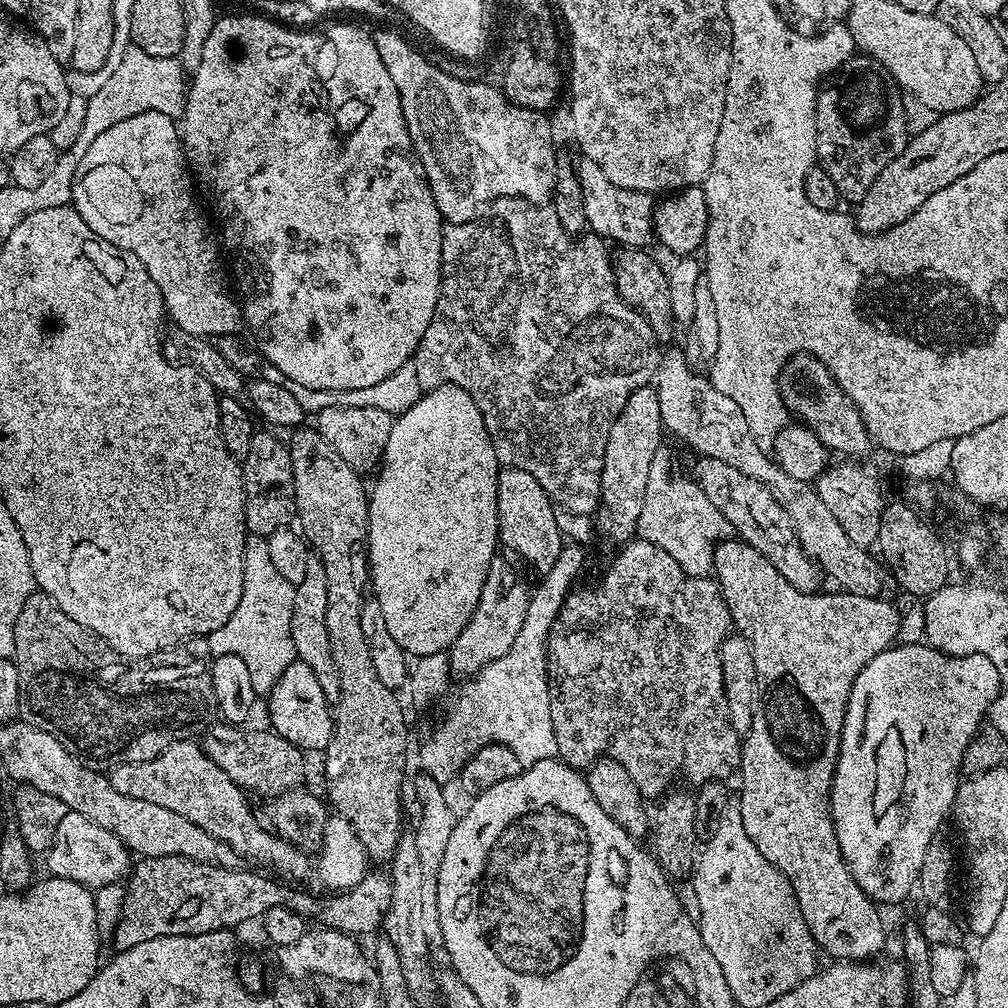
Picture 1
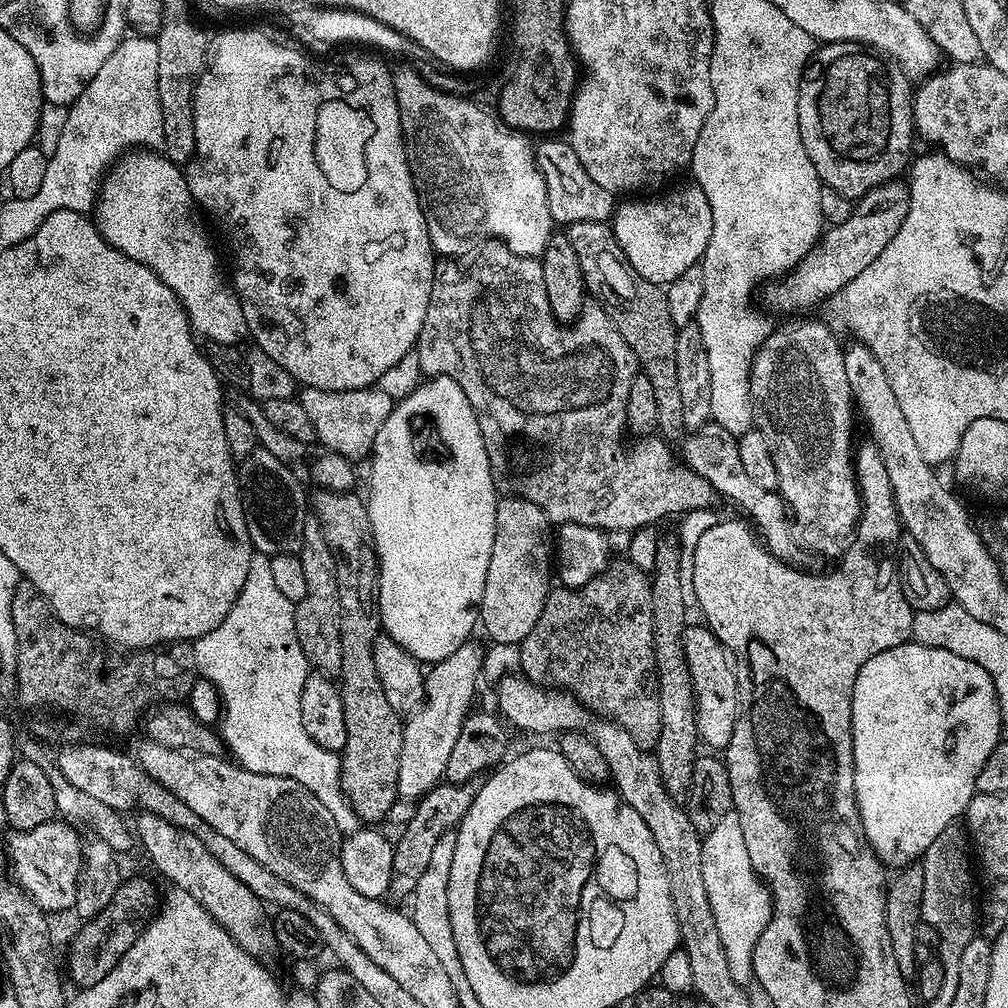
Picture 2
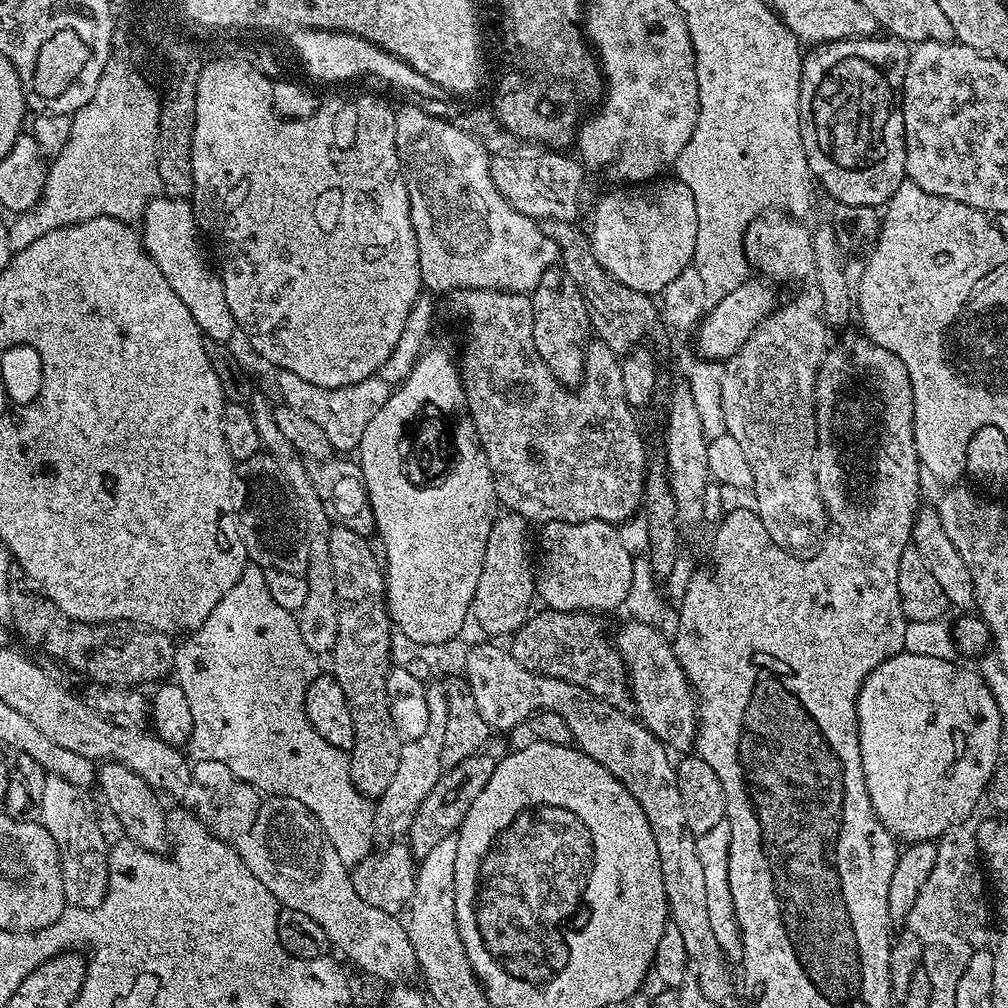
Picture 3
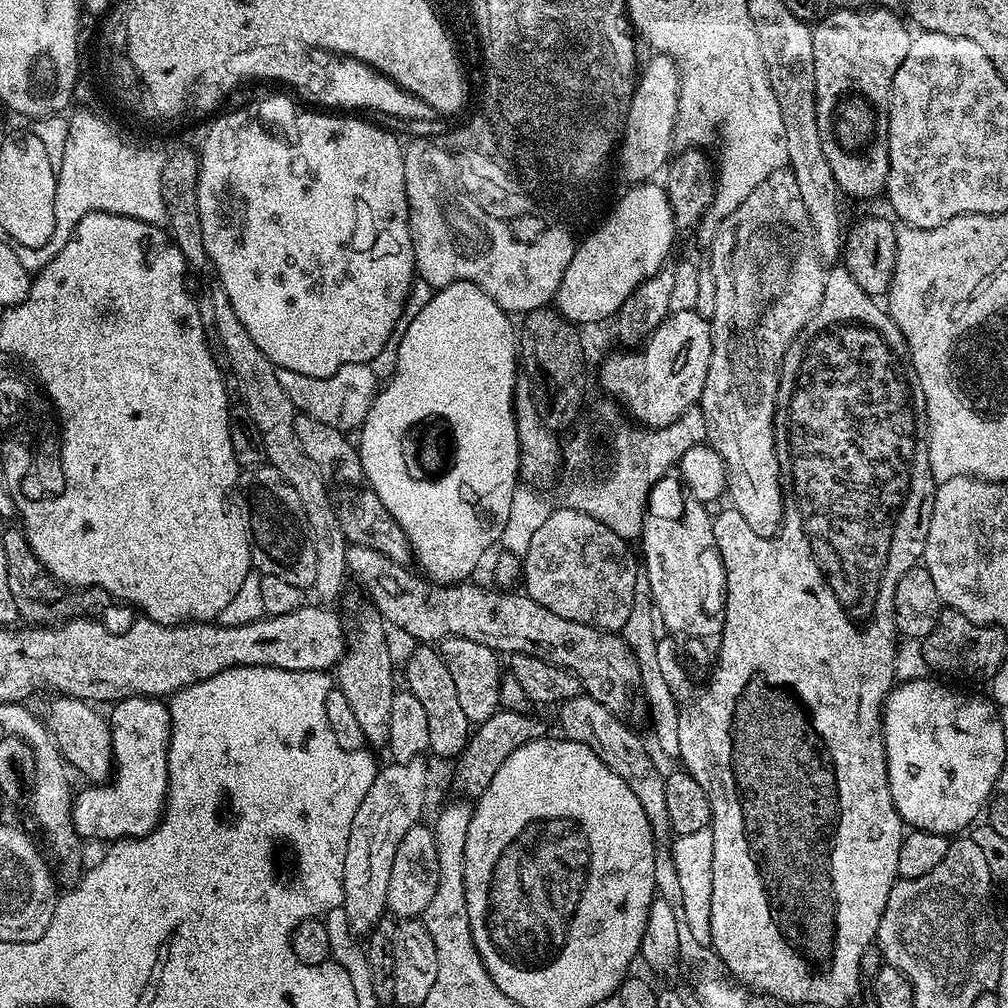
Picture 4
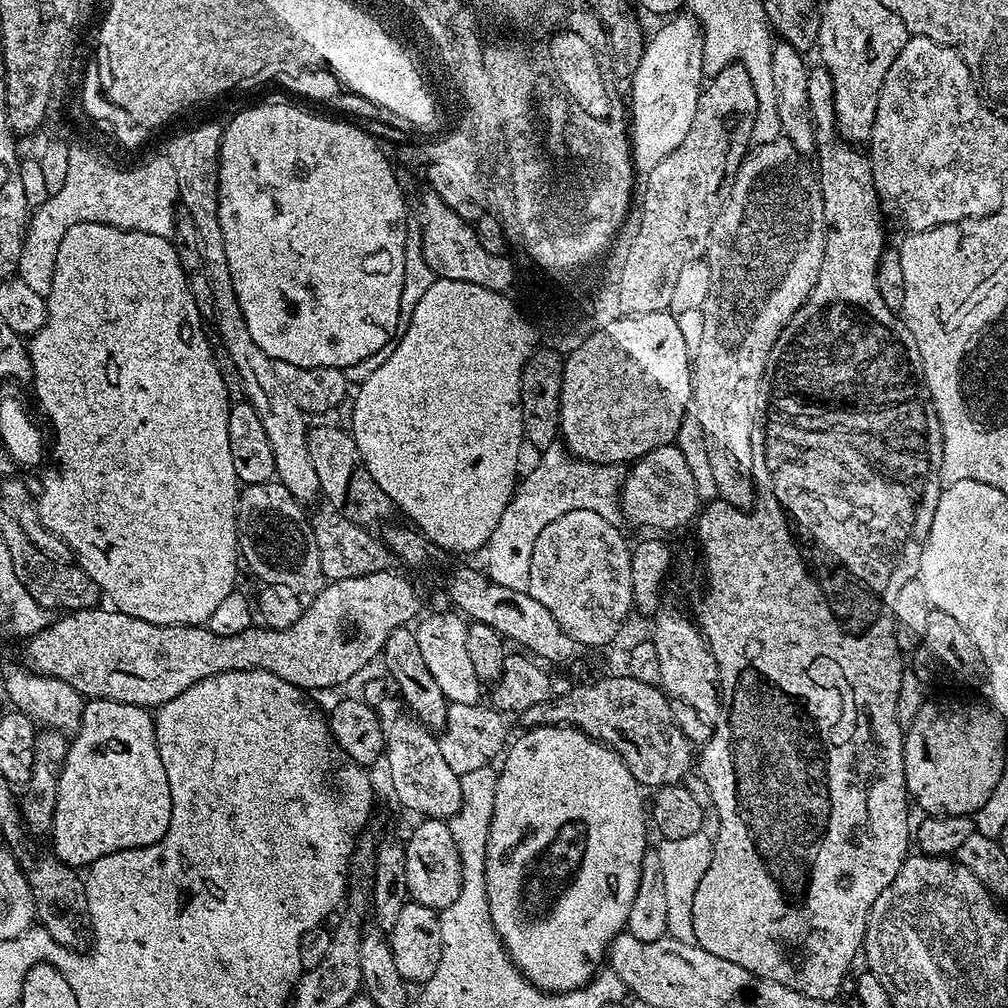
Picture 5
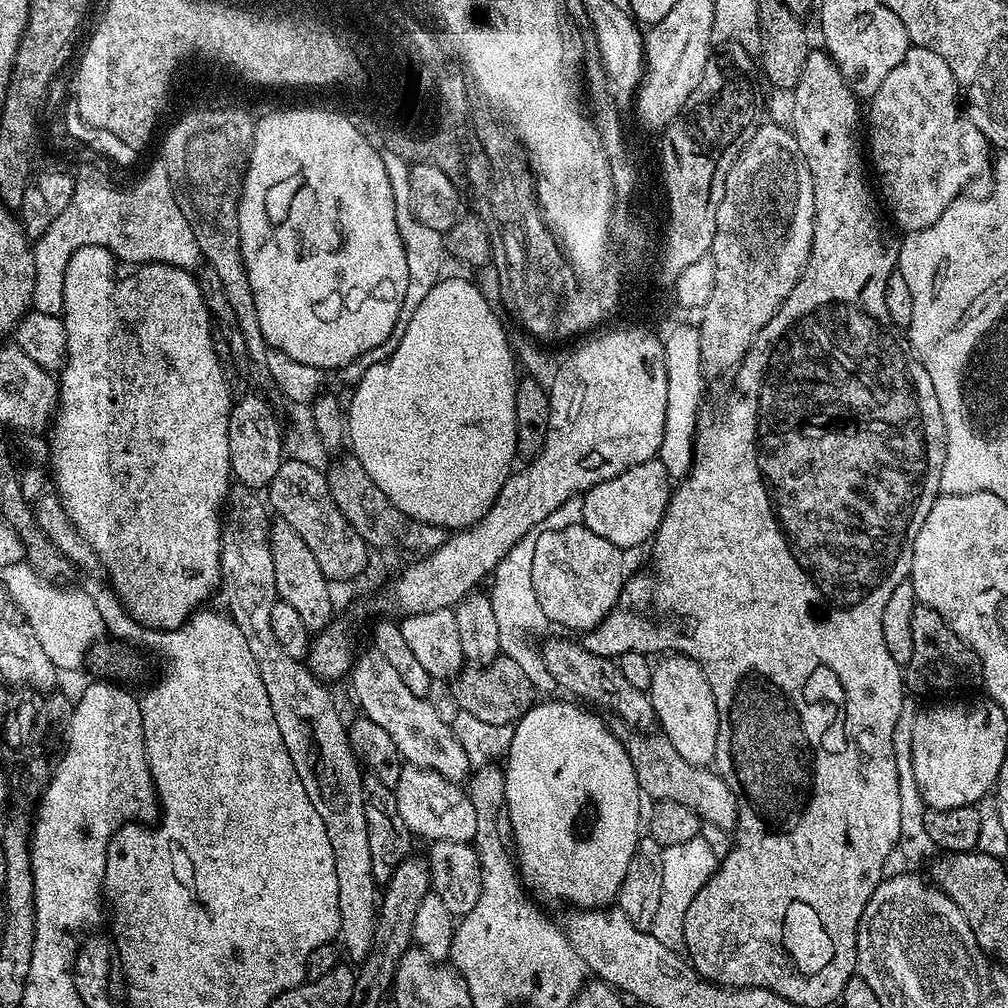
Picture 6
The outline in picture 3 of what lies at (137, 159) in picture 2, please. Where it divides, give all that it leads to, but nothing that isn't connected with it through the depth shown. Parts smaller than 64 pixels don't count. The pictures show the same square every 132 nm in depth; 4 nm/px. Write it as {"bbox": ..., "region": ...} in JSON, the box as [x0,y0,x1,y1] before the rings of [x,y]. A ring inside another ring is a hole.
{"bbox":[138,194,238,341],"region":[[[157,194],[145,203],[143,220],[144,225],[139,225],[138,235],[144,249],[148,251],[148,256],[158,266],[158,270],[162,270],[166,282],[174,286],[174,294],[178,294],[178,298],[186,302],[186,310],[190,310],[201,333],[209,340],[231,341],[231,336],[238,332],[236,319],[234,314],[230,314],[230,306],[226,303],[226,290],[209,257],[206,252],[204,257],[203,250],[196,248],[200,240],[202,244],[202,233],[196,226],[196,213],[191,203],[184,198]]]}

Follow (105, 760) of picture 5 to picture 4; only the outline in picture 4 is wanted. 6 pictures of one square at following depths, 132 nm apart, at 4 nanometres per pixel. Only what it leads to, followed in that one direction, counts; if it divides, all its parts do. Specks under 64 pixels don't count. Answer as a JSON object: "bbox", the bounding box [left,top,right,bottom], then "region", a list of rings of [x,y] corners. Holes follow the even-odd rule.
{"bbox":[72,700,168,842],"region":[[[131,700],[118,701],[111,705],[113,718],[112,759],[114,775],[107,782],[96,782],[75,793],[72,801],[72,824],[81,838],[88,836],[92,840],[115,842],[137,836],[144,836],[160,823],[164,814],[164,802],[168,798],[168,717],[160,704],[153,706],[152,701]]]}

